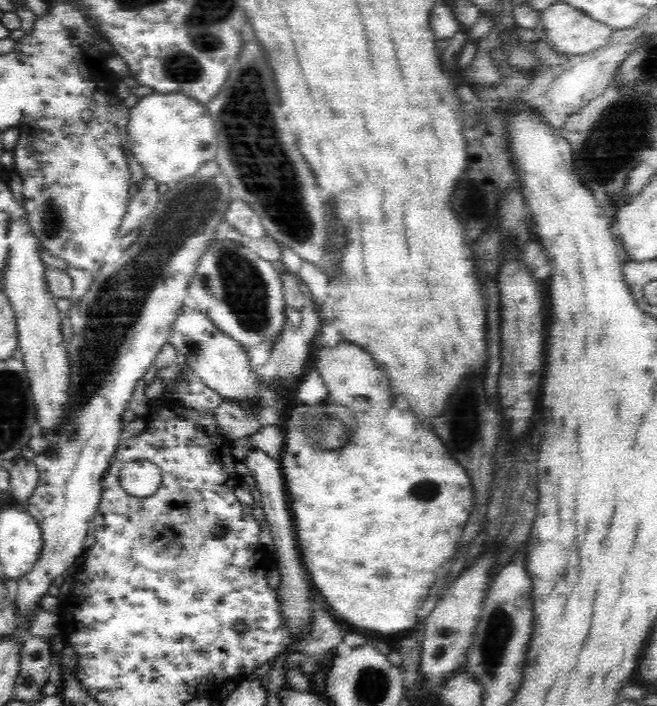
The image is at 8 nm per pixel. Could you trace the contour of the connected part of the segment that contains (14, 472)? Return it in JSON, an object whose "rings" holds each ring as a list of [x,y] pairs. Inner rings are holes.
{"rings":[[[14,458],[14,466],[10,468],[10,482],[12,482],[12,496],[24,506],[28,498],[32,498],[36,486],[40,484],[40,474],[38,468],[34,466],[34,460],[24,460],[24,458]]]}

